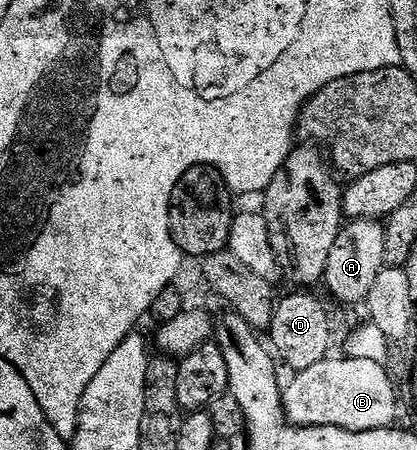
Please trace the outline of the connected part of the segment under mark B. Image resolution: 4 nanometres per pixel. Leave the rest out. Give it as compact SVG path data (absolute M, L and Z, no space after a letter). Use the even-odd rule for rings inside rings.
M328 358L294 373L282 389L283 413L300 428L333 426L350 432L390 428L395 420L395 384L384 365L365 358Z

